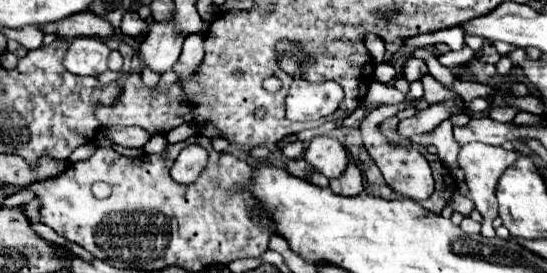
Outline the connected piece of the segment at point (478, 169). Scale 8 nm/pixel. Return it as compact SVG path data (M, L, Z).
M470 144L470 146L462 146L460 154L458 154L458 162L464 168L466 174L466 184L470 188L470 198L476 204L478 212L482 214L482 236L496 236L494 228L492 228L492 220L498 216L498 202L496 202L496 186L500 176L504 174L504 170L508 166L512 166L518 160L518 152L516 150L506 150L502 146L488 146L488 144Z

